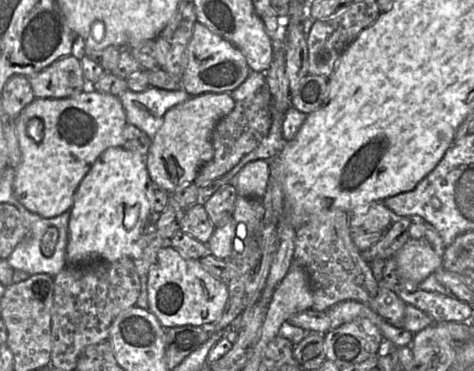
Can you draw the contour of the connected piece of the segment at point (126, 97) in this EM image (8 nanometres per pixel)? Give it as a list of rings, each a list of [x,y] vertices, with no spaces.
[[[150,86],[143,92],[128,89],[118,97],[125,109],[127,122],[144,131],[153,141],[166,112],[192,96],[183,88],[166,90]]]

